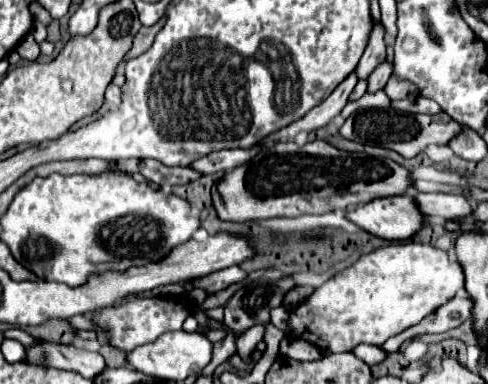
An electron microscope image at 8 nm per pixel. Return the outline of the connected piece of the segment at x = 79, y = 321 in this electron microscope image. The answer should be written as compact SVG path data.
M77 315L67 319L67 321L76 329L79 330L95 330L99 332L98 326L91 321L86 315Z

